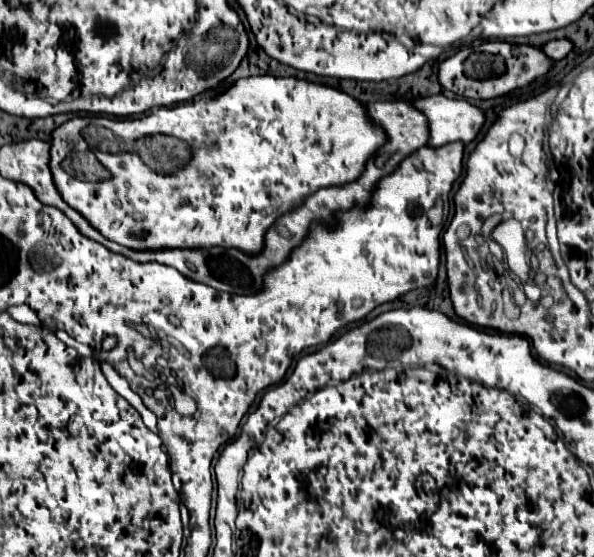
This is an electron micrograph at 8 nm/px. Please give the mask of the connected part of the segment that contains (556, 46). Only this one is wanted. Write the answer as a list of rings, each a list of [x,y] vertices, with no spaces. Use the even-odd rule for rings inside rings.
[[[556,39],[556,41],[548,41],[548,43],[544,43],[540,49],[542,49],[544,55],[548,55],[550,59],[558,61],[558,59],[562,59],[562,57],[566,57],[566,55],[570,53],[572,43],[570,43],[568,39]]]

